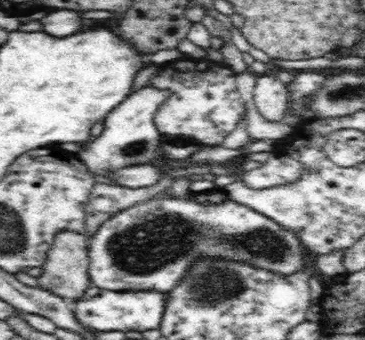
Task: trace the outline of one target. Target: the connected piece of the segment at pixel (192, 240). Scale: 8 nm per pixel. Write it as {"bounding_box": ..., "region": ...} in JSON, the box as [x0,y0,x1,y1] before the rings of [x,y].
{"bounding_box":[89,199,304,293],"region":[[[184,199],[139,202],[128,209],[120,210],[114,217],[104,221],[89,242],[90,285],[110,291],[157,290],[158,293],[165,293],[174,287],[174,283],[182,277],[184,269],[191,264],[191,261],[202,254],[246,260],[250,264],[282,274],[295,272],[300,265],[304,265],[303,247],[300,247],[300,238],[296,234],[278,225],[265,214],[232,201],[218,205],[200,205]]]}

